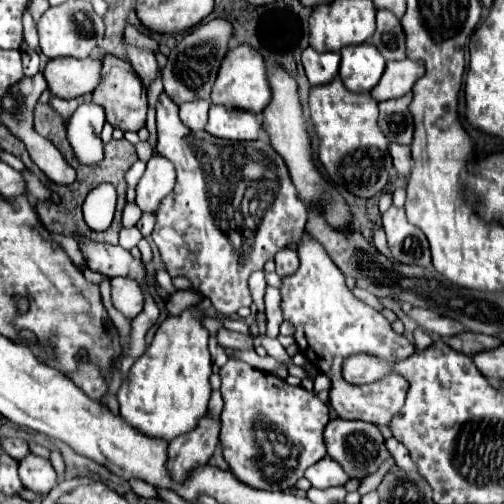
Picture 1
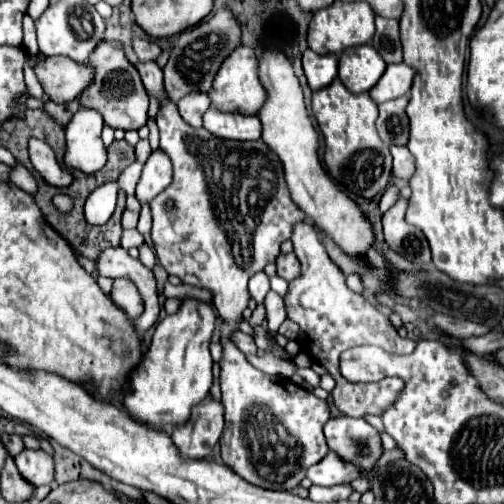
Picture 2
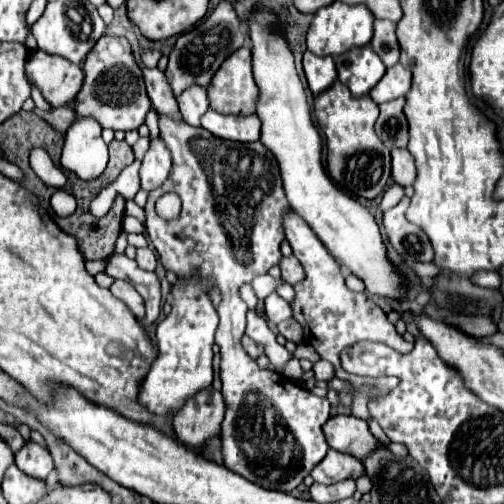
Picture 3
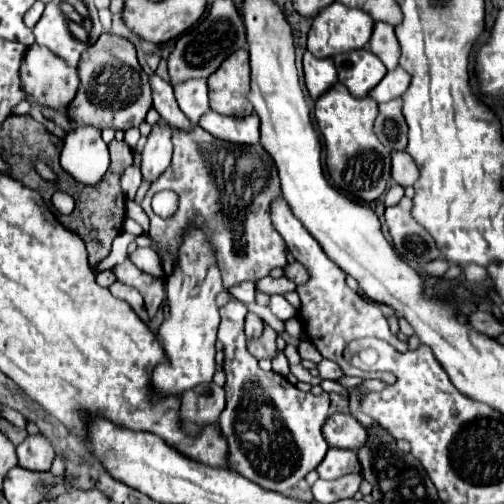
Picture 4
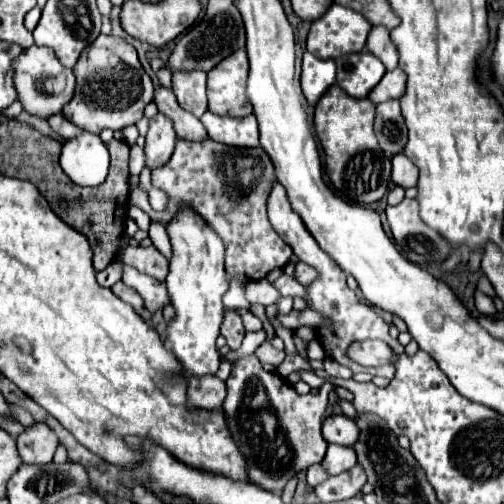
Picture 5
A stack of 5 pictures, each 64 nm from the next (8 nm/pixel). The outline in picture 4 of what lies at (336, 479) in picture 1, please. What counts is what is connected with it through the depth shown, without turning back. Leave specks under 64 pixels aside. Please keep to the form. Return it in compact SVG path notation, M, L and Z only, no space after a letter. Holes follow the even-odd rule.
M330 448L326 458L322 460L322 464L316 470L318 470L320 478L334 480L334 478L340 478L350 472L360 472L362 468L360 468L356 452L342 450L342 448Z

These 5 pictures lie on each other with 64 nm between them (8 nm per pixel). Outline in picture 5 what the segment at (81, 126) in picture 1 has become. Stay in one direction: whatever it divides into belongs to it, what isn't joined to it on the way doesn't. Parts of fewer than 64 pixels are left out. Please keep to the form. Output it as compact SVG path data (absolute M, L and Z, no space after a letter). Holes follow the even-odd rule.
M82 132L62 146L60 166L78 186L100 186L108 176L108 148L100 136Z

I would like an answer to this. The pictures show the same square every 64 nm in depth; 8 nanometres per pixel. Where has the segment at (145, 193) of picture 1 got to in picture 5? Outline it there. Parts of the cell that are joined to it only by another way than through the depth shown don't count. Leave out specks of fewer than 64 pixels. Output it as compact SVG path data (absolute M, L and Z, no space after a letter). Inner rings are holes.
M158 112L154 118L150 118L148 134L146 134L146 166L148 168L158 168L164 166L176 146L176 132L172 126L172 120Z

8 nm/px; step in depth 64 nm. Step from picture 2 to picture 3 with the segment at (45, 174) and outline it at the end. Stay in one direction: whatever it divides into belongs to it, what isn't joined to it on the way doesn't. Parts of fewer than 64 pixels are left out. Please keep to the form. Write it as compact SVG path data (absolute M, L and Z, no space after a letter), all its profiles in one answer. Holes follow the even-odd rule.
M36 148L32 150L30 154L30 166L32 170L38 174L38 178L48 184L48 186L54 186L54 188L62 188L66 184L66 176L62 174L60 168L56 168L48 156L48 152Z

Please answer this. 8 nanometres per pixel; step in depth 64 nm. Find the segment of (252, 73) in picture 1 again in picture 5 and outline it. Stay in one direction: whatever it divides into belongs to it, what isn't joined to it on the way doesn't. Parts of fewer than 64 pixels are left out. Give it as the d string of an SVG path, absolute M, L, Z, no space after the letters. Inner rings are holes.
M236 50L228 60L222 60L208 72L208 110L232 118L252 114L252 104L246 96L248 56L246 50Z

